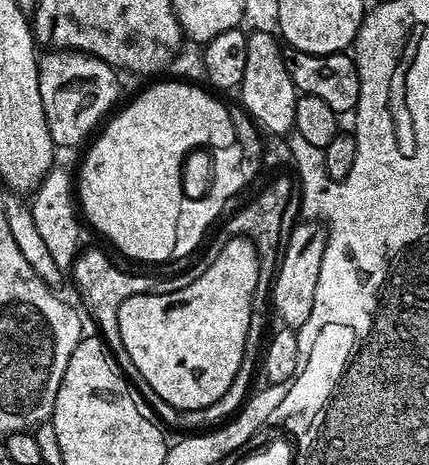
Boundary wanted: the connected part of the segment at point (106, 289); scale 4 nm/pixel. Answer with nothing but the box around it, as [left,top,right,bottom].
[70,248,160,375]

